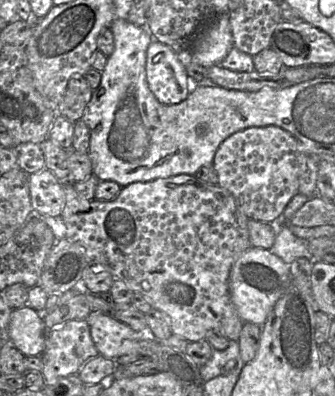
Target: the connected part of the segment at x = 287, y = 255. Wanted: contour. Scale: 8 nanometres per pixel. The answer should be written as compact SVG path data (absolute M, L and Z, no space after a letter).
M286 222L270 224L275 228L275 242L269 250L284 263L292 265L299 258L311 258L308 241L296 237L288 228Z

